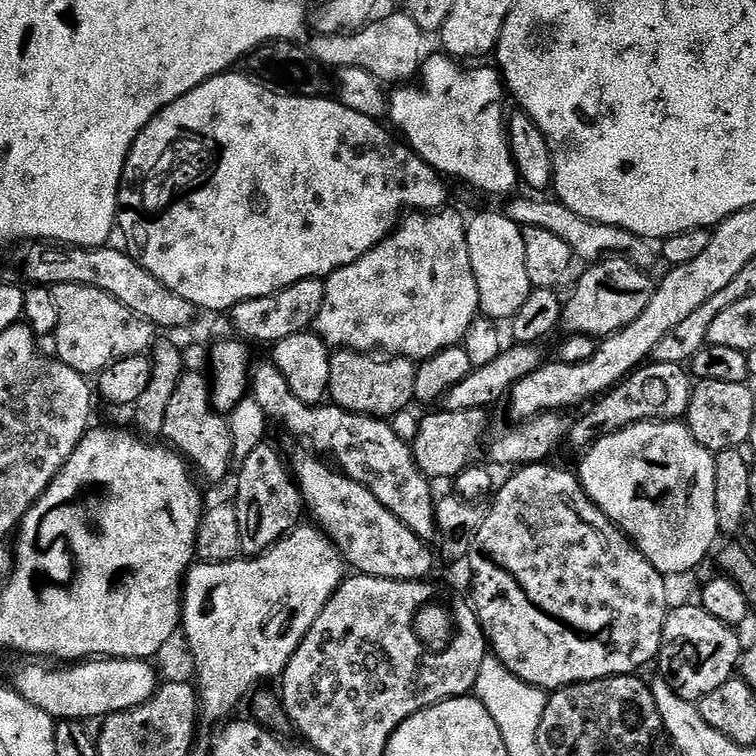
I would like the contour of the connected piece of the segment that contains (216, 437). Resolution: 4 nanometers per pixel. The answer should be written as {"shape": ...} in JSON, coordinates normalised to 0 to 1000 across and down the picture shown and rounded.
{"shape":[[[249,492],[235,505],[235,516],[230,516],[230,521],[225,525],[225,538],[220,542],[216,581],[237,598],[261,626],[265,623],[275,635],[294,634],[302,624],[302,616],[308,615],[303,557],[282,540],[276,504],[266,493]]]}

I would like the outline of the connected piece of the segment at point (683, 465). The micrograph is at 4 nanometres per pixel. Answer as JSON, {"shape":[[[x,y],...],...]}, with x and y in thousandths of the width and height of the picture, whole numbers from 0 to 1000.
{"shape":[[[848,558],[845,561],[835,561],[832,566],[825,566],[821,571],[813,571],[802,579],[790,582],[769,603],[772,604],[767,608],[767,619],[765,618],[765,634],[769,643],[772,644],[772,655],[787,667],[795,684],[803,692],[815,694],[840,720],[843,728],[866,751],[878,758],[880,763],[889,765],[889,762],[902,761],[903,757],[915,757],[935,738],[937,729],[947,720],[947,709],[951,710],[954,708],[954,701],[950,696],[950,669],[944,664],[944,611],[947,610],[947,604],[943,599],[935,598],[929,590],[923,590],[923,585],[918,585],[909,560]]]}

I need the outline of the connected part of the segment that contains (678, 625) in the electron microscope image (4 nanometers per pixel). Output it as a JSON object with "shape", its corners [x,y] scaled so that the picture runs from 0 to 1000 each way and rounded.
{"shape":[[[919,798],[890,803],[884,811],[876,837],[876,854],[870,880],[889,911],[903,926],[923,929],[950,913],[962,899],[970,898],[981,866],[981,851],[974,840],[975,832],[962,831],[933,804]]]}

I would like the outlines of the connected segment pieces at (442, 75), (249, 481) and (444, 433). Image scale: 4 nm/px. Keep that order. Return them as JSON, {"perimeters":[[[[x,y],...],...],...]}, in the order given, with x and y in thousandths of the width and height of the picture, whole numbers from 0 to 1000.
{"perimeters":[[[[585,69],[558,85],[553,111],[537,111],[522,118],[516,127],[516,157],[534,173],[536,189],[552,201],[575,228],[593,235],[599,233],[624,249],[671,261],[685,249],[685,229],[672,190],[669,147],[667,148],[667,111],[660,98],[648,90],[616,93],[602,78]]],[[[348,585],[332,597],[316,615],[317,631],[312,635],[312,661],[310,671],[315,680],[315,706],[317,708],[317,729],[324,737],[343,735],[353,725],[380,709],[388,698],[398,692],[399,663],[397,646],[384,623],[378,608],[370,604],[365,593]]],[[[647,541],[601,542],[571,545],[550,566],[550,578],[544,578],[542,586],[548,611],[553,622],[567,638],[577,635],[597,636],[608,624],[628,615],[640,593],[640,575],[646,571]]]]}

